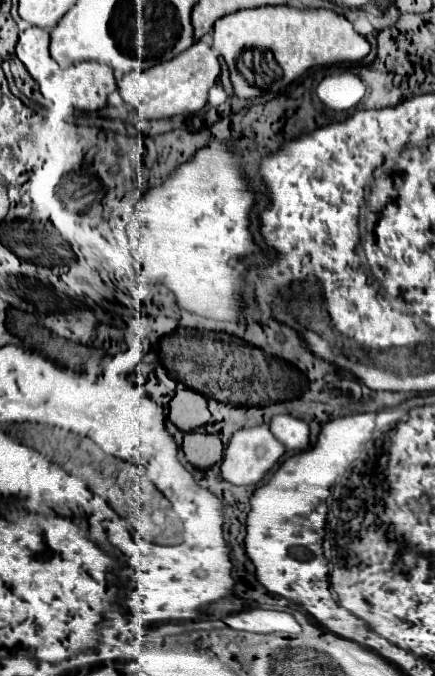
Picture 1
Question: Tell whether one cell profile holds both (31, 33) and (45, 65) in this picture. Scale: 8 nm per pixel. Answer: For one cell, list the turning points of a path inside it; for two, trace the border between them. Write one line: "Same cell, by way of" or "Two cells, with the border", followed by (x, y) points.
Same cell, by way of (42, 48)

